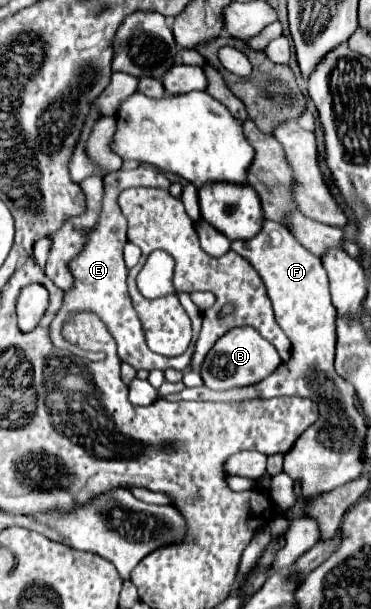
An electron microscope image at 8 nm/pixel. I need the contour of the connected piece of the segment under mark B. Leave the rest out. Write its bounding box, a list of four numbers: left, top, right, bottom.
[200,328,282,390]

